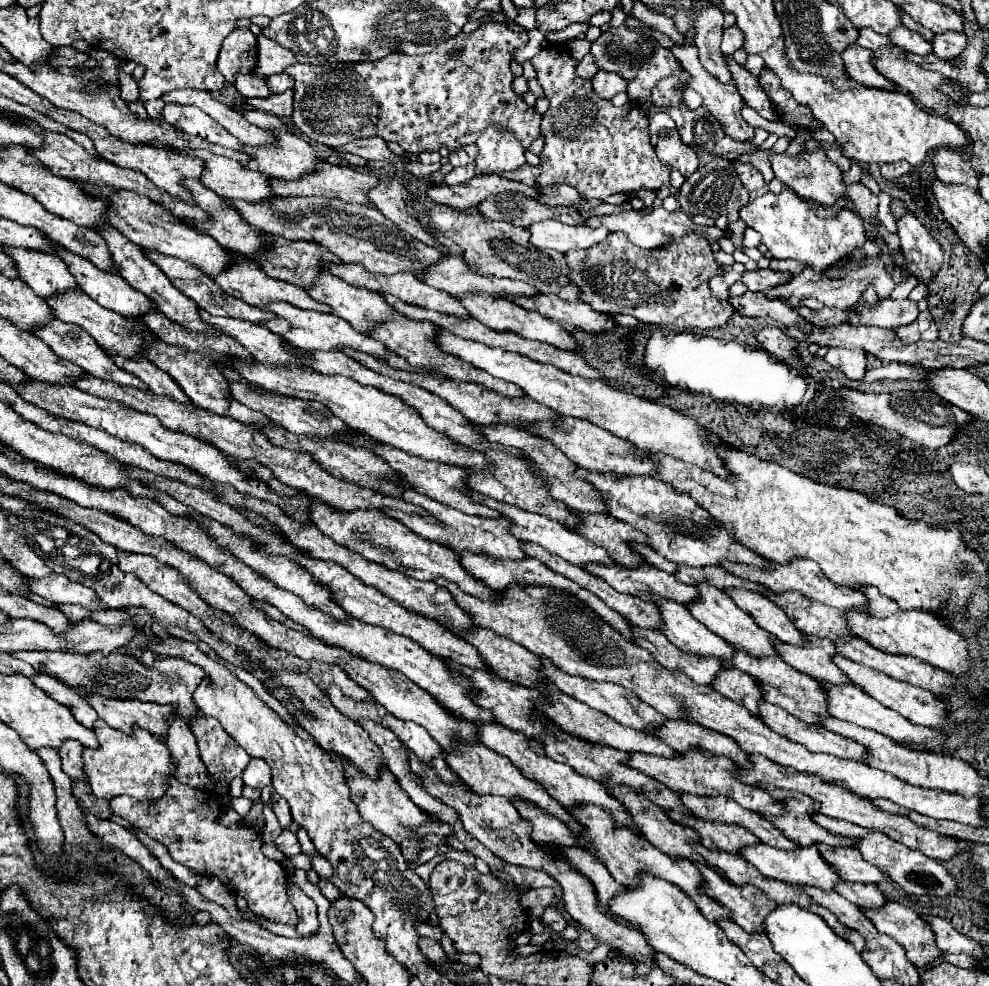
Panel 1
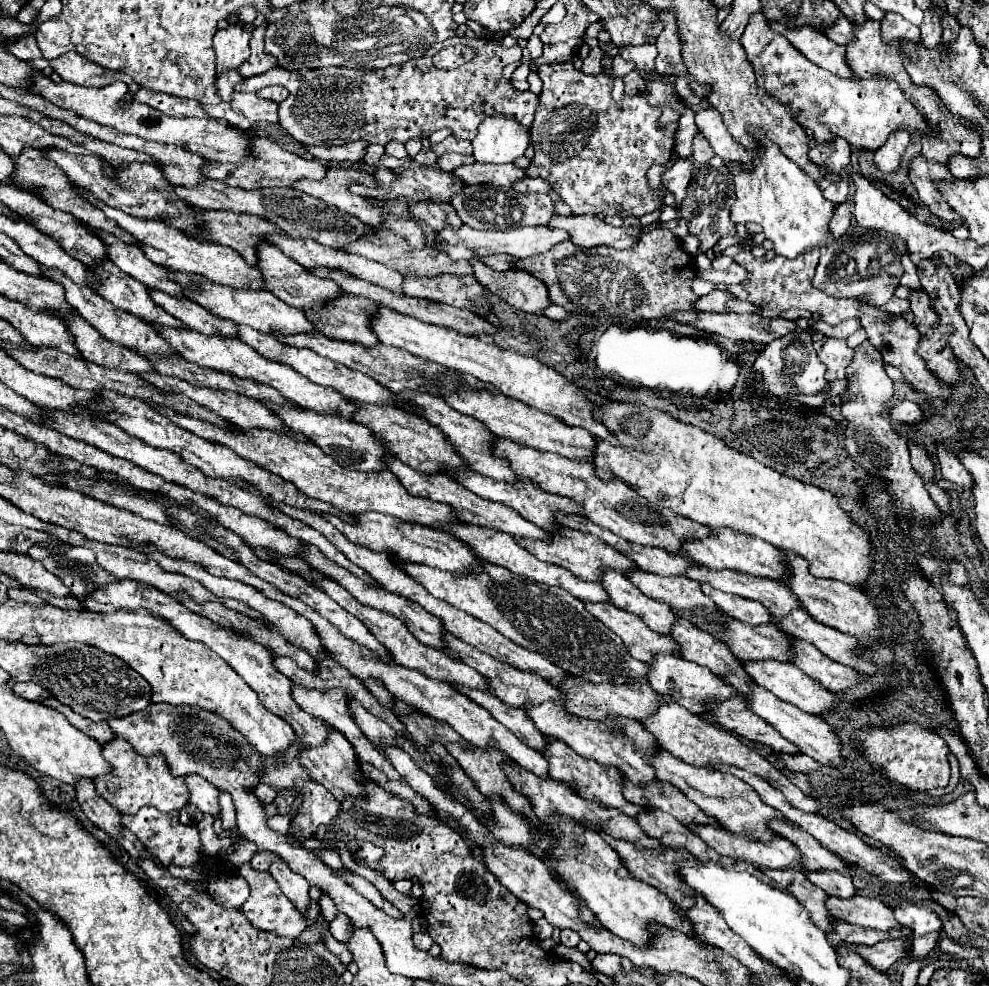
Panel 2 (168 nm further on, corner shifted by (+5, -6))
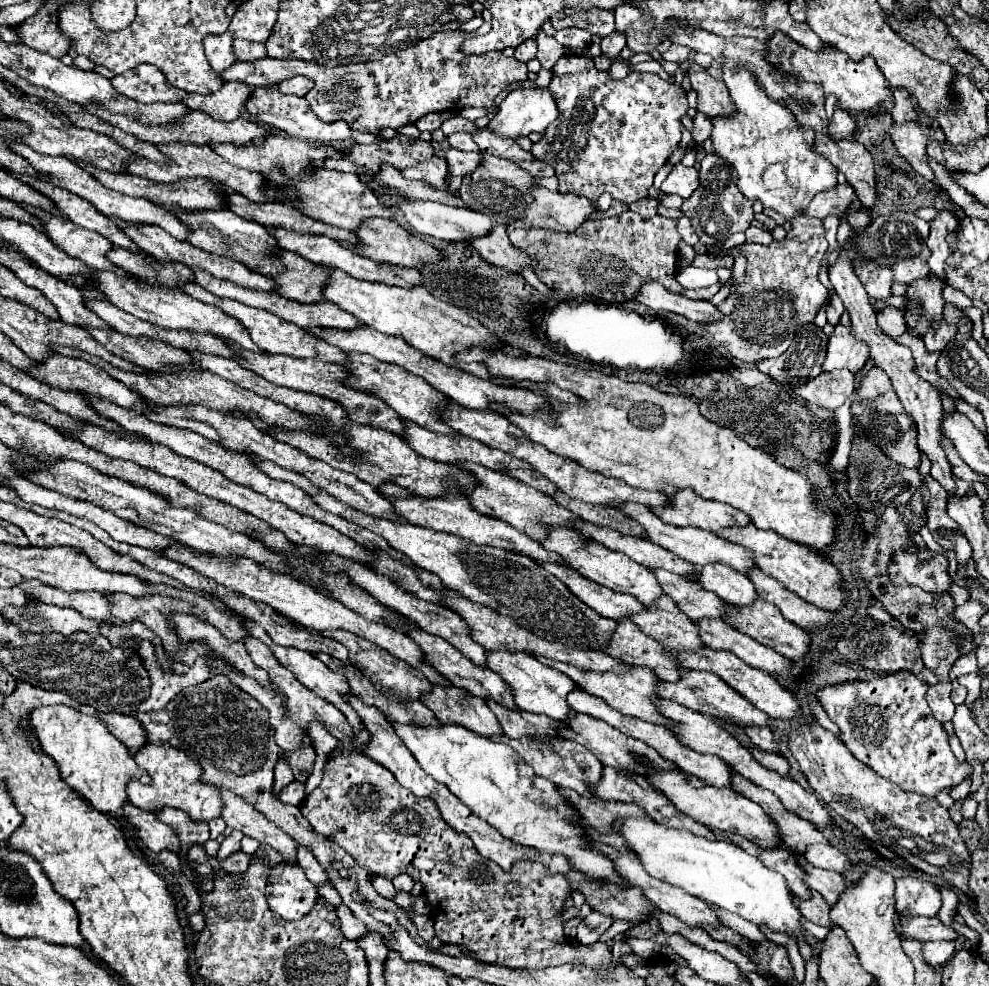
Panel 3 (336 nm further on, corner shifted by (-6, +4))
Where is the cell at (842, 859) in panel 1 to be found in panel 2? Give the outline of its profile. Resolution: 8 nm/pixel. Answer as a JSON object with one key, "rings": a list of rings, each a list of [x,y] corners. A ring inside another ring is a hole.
{"rings":[[[779,820],[771,822],[771,828],[775,832],[779,832],[783,838],[791,840],[795,846],[799,846],[801,854],[803,854],[803,866],[809,872],[817,872],[817,870],[835,870],[839,874],[851,874],[851,866],[847,862],[843,862],[839,856],[835,856],[833,852],[827,852],[827,848],[823,848],[821,844],[817,844],[817,840],[793,826],[787,826]]]}

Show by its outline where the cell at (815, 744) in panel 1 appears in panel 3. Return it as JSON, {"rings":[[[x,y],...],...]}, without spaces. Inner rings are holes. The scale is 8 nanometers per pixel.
{"rings":[[[680,668],[680,680],[674,682],[674,684],[668,684],[664,680],[658,682],[656,694],[660,698],[676,700],[678,704],[688,706],[688,708],[692,708],[696,712],[732,720],[738,726],[768,726],[768,714],[764,714],[762,710],[758,710],[752,702],[748,702],[746,698],[742,698],[742,694],[738,694],[736,690],[732,690],[726,682],[722,682],[718,676],[714,676],[710,672],[696,672],[696,670],[682,670]]]}

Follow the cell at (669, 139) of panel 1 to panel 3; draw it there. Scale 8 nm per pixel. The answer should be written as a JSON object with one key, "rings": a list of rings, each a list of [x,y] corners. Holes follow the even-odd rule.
{"rings":[[[676,164],[660,188],[666,194],[678,194],[682,198],[690,198],[696,186],[698,186],[698,172],[694,168]]]}

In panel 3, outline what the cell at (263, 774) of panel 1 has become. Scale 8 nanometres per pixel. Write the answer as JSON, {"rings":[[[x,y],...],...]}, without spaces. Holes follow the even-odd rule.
{"rings":[[[292,782],[290,786],[286,786],[282,792],[280,792],[280,800],[284,802],[284,804],[294,804],[294,806],[298,806],[302,800],[304,800],[304,782]]]}

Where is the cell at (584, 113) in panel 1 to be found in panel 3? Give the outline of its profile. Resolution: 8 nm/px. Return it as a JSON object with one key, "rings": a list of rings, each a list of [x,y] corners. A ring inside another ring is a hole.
{"rings":[[[562,56],[554,66],[550,90],[556,98],[560,114],[556,122],[548,126],[542,140],[532,144],[530,152],[534,158],[548,162],[556,170],[558,192],[584,196],[590,202],[596,202],[604,192],[624,204],[646,198],[656,172],[666,164],[682,138],[680,124],[688,110],[686,92],[676,84],[664,82],[652,72],[630,70],[624,80],[612,80],[608,72],[596,70],[594,62],[584,56]]]}

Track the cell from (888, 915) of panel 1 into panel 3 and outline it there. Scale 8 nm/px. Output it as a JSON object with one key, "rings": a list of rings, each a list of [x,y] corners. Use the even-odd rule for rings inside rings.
{"rings":[[[794,854],[794,856],[802,862],[802,868],[806,868],[806,886],[810,886],[812,890],[820,892],[822,898],[830,906],[834,906],[836,900],[840,898],[840,894],[844,892],[844,888],[850,886],[850,882],[846,882],[838,872],[830,872],[830,870],[822,870],[822,868],[810,866],[804,860],[804,854]]]}

